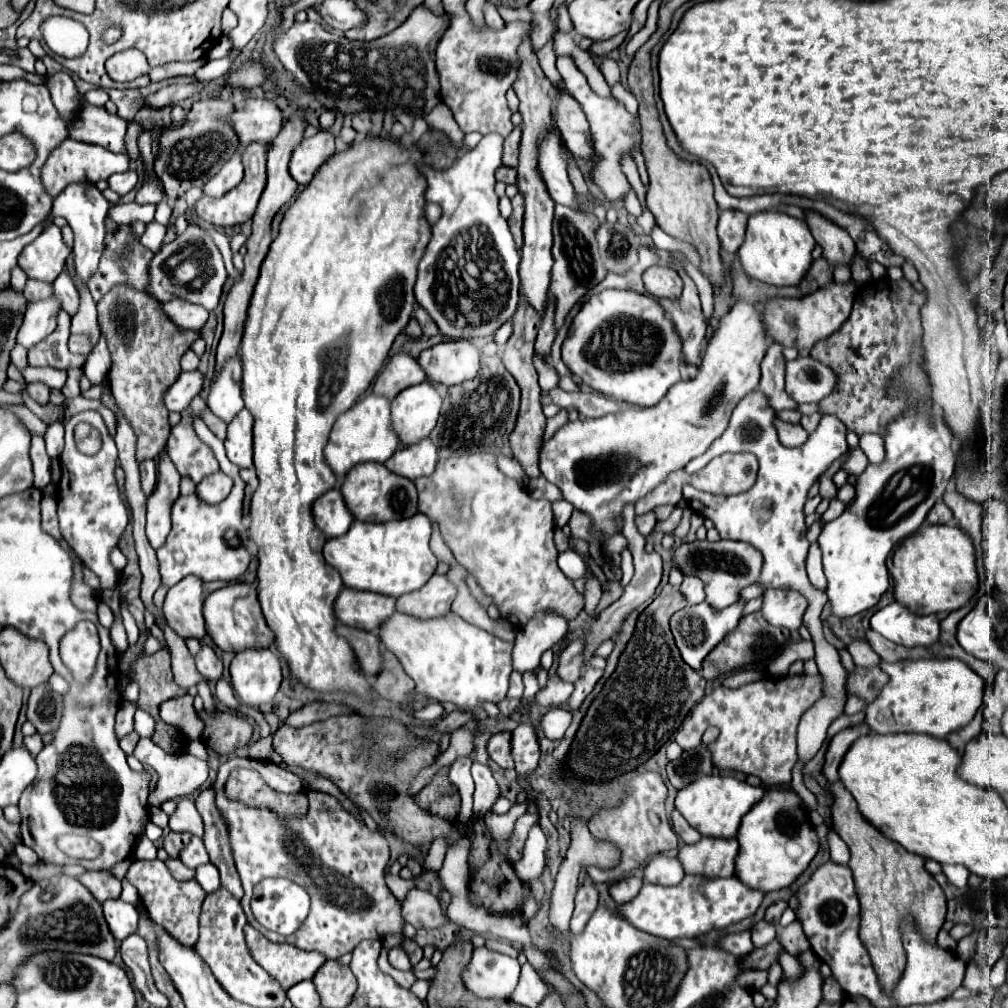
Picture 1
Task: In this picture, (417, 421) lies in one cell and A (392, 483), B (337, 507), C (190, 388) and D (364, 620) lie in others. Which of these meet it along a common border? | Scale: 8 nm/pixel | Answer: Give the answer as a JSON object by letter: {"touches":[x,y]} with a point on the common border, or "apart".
{"A":"apart","B":"apart","C":"apart","D":"apart"}

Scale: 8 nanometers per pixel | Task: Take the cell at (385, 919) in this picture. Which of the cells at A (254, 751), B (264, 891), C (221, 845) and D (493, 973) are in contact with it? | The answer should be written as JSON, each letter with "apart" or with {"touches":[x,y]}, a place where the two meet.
{"A":{"touches":[255,759]},"B":{"touches":[306,916]},"C":{"touches":[228,835]},"D":"apart"}

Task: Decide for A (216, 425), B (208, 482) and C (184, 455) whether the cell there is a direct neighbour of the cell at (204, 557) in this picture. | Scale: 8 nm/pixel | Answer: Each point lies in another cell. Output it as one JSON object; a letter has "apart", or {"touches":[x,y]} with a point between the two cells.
{"A":{"touches":[210,429]},"B":{"touches":[225,497]},"C":{"touches":[206,443]}}

